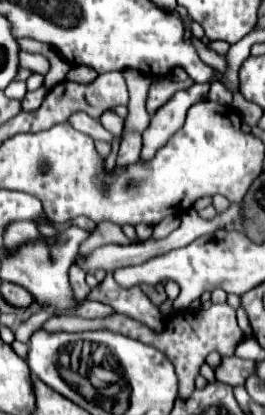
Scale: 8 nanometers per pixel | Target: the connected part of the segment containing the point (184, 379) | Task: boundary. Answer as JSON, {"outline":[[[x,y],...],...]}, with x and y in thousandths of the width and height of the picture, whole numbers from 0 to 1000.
{"outline":[[[860,730],[792,735],[785,749],[755,745],[755,749],[657,754],[649,764],[634,764],[626,793],[611,802],[581,802],[551,783],[536,783],[536,778],[521,778],[521,773],[475,764],[475,759],[453,759],[453,754],[415,759],[400,769],[309,769],[309,764],[196,759],[166,778],[174,798],[325,798],[325,793],[392,793],[392,788],[415,793],[415,798],[445,798],[475,812],[506,812],[506,817],[611,846],[657,875],[657,889],[664,889],[664,904],[672,904],[672,928],[679,928],[672,947],[687,957],[709,957],[732,942],[732,913],[740,913],[747,889],[777,870],[777,855],[792,846],[823,846],[830,855],[883,855],[883,836],[913,817],[913,798],[891,778],[891,749]]]}

